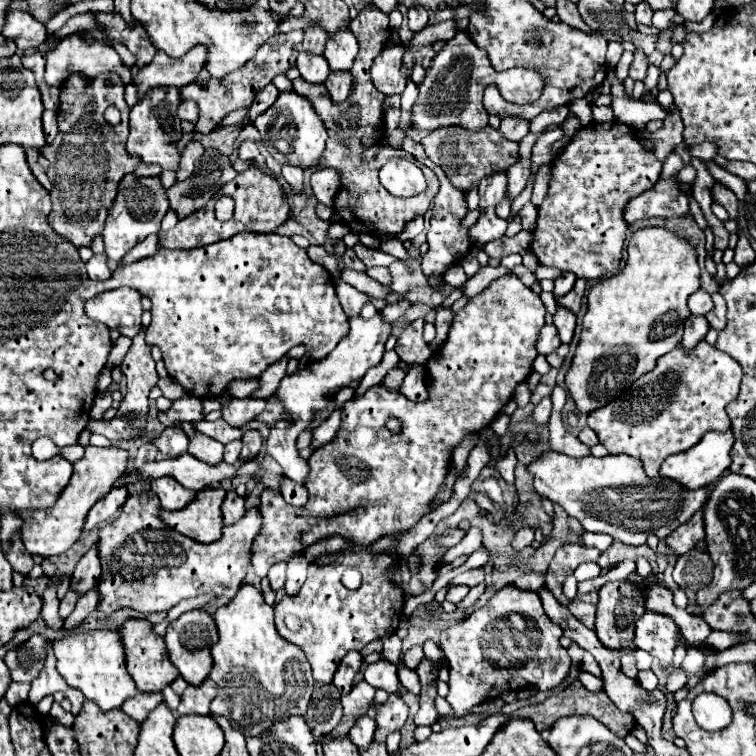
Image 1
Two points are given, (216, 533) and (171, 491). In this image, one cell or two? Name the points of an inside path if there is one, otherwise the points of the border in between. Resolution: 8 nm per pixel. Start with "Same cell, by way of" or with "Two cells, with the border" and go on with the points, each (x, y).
Two cells, with the border (161, 510), (172, 512), (185, 509), (196, 498), (197, 492)

